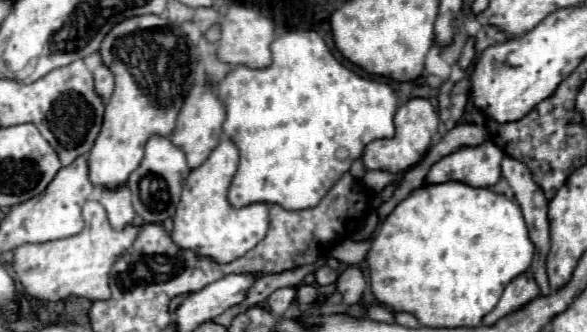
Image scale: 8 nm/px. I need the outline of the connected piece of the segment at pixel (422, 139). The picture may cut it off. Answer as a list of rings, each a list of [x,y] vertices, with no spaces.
[[[425,98],[409,100],[407,104],[397,108],[395,136],[389,140],[375,140],[369,146],[365,146],[363,156],[361,156],[363,166],[367,170],[385,170],[391,174],[399,174],[399,172],[413,168],[429,150],[429,144],[431,144],[433,136],[437,134],[437,126],[439,126],[439,118],[429,100],[425,100]]]

